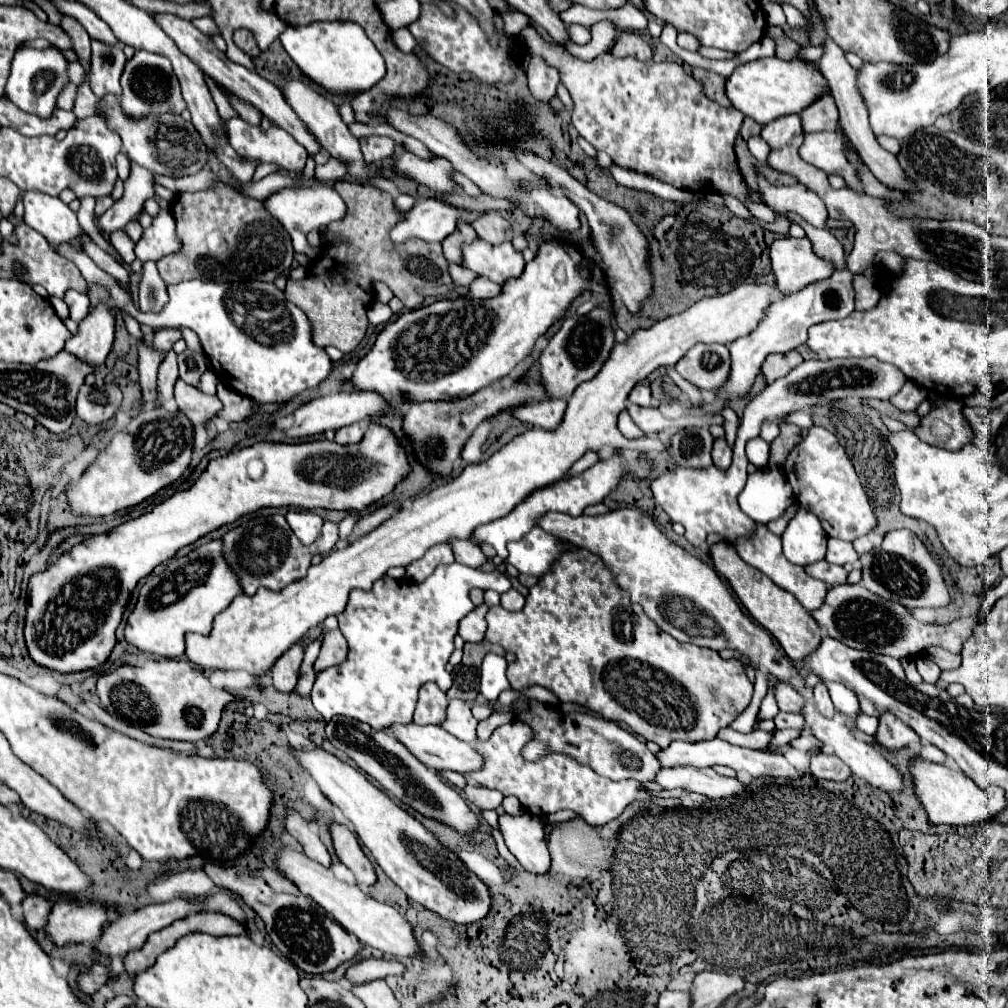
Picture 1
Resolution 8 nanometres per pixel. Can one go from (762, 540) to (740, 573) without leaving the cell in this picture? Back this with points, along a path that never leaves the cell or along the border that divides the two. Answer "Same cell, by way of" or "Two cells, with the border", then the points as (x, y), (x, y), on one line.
Two cells, with the border (736, 546), (738, 556), (746, 564), (759, 569), (775, 585), (792, 593), (799, 600), (799, 603), (810, 612)

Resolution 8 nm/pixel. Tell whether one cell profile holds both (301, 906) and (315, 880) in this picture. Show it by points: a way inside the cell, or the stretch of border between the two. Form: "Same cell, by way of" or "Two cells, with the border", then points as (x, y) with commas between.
Two cells, with the border (279, 872), (297, 885), (301, 893), (316, 901), (325, 909), (326, 914), (333, 916), (333, 919), (349, 933)

